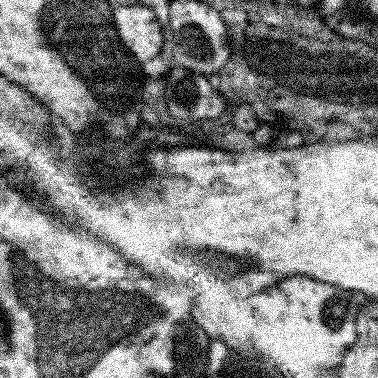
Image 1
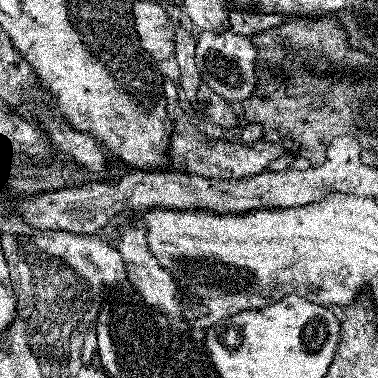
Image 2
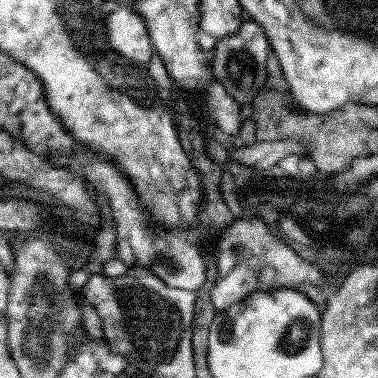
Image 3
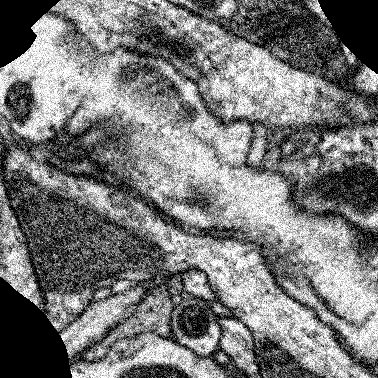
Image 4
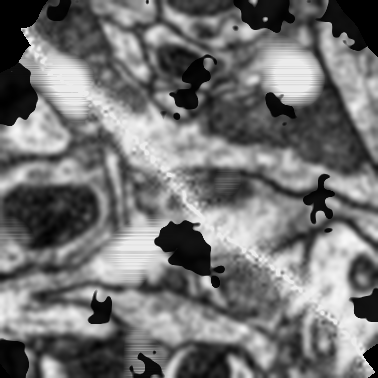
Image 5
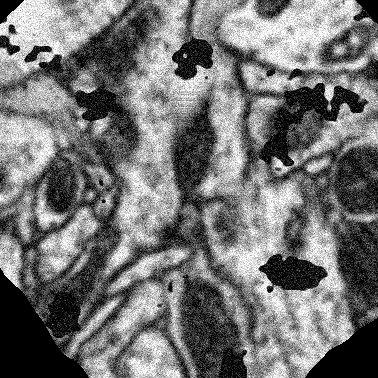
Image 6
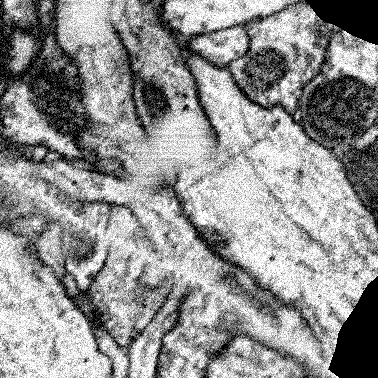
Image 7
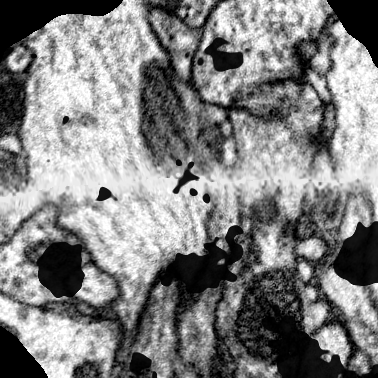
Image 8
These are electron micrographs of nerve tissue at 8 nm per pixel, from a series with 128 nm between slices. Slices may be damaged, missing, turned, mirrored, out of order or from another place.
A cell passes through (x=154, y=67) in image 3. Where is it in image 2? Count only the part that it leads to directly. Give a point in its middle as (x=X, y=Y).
(x=191, y=150)

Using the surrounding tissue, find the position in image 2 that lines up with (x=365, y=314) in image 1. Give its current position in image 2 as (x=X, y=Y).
(x=350, y=334)

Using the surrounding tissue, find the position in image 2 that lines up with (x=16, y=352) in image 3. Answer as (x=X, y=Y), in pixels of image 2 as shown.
(x=37, y=351)

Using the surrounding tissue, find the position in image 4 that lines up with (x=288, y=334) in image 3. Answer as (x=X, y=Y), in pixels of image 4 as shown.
(x=22, y=114)

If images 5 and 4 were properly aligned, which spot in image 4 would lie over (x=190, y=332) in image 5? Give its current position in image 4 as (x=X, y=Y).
(x=211, y=43)

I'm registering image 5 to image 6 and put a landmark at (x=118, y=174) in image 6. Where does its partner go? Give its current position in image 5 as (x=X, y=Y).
(x=203, y=116)

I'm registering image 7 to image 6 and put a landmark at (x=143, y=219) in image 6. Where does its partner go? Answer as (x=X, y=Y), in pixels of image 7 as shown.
(x=147, y=231)

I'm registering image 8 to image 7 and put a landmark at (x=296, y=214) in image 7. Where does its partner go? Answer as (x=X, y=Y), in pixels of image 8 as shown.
(x=88, y=113)

